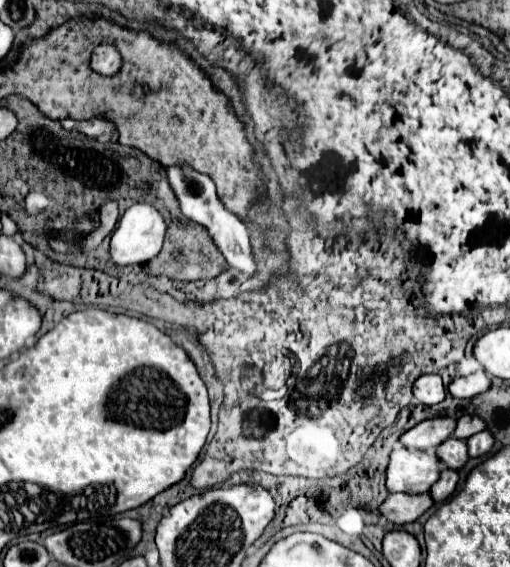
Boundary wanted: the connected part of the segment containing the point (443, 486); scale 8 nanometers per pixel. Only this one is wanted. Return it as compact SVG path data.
M443 469L441 471L441 479L433 485L431 489L431 497L439 503L439 501L445 501L457 487L459 483L459 471L453 471L453 469Z

